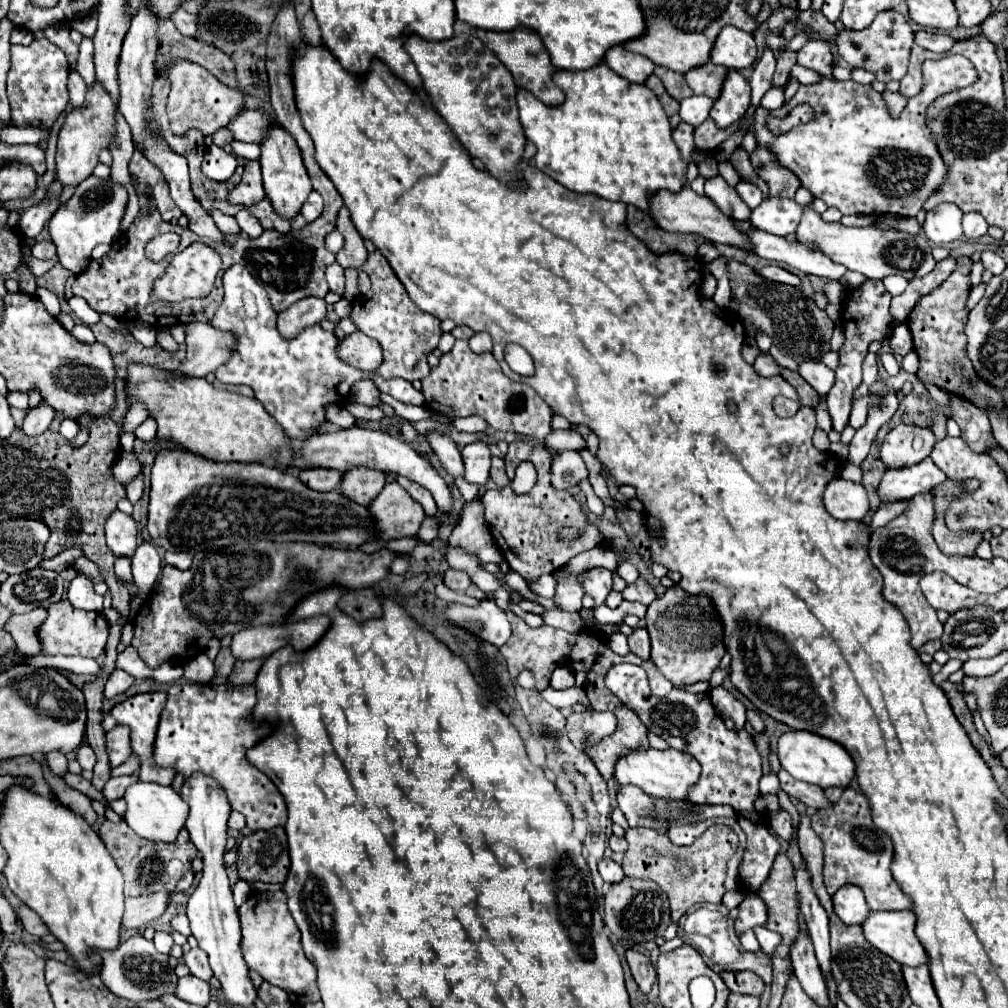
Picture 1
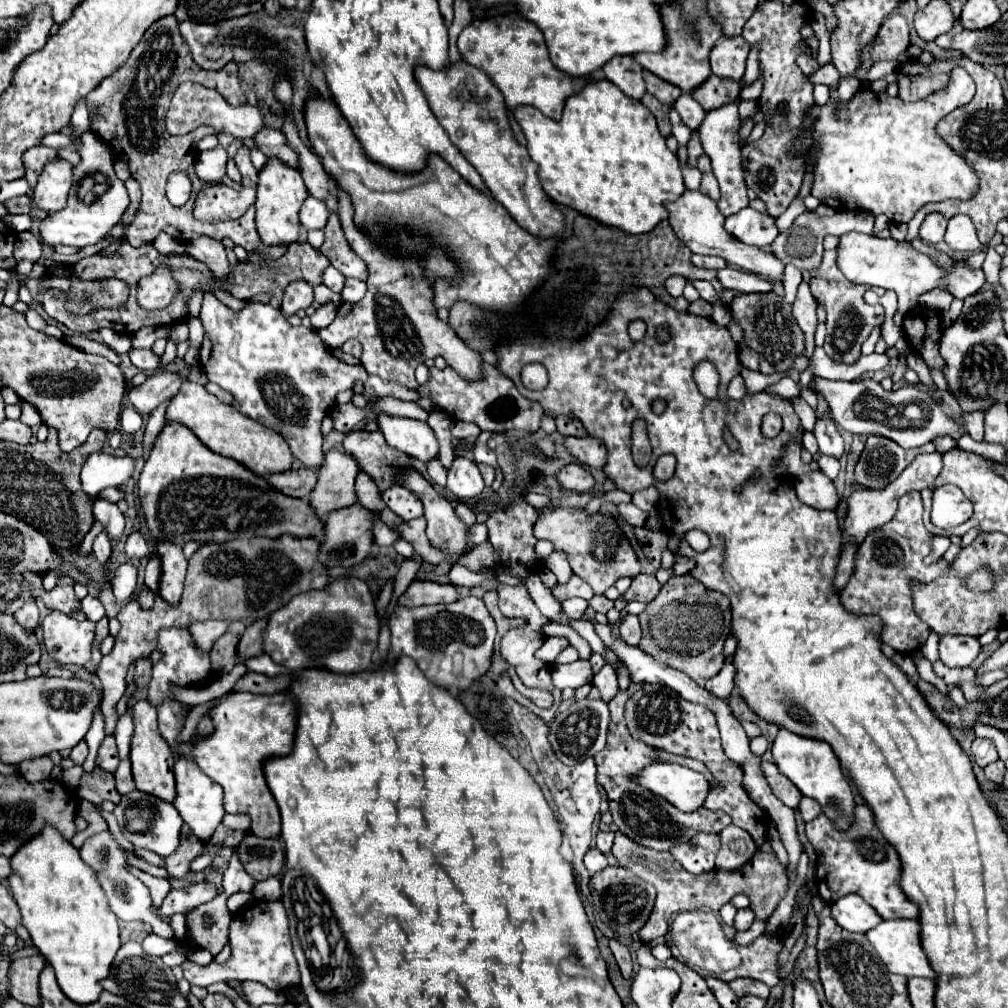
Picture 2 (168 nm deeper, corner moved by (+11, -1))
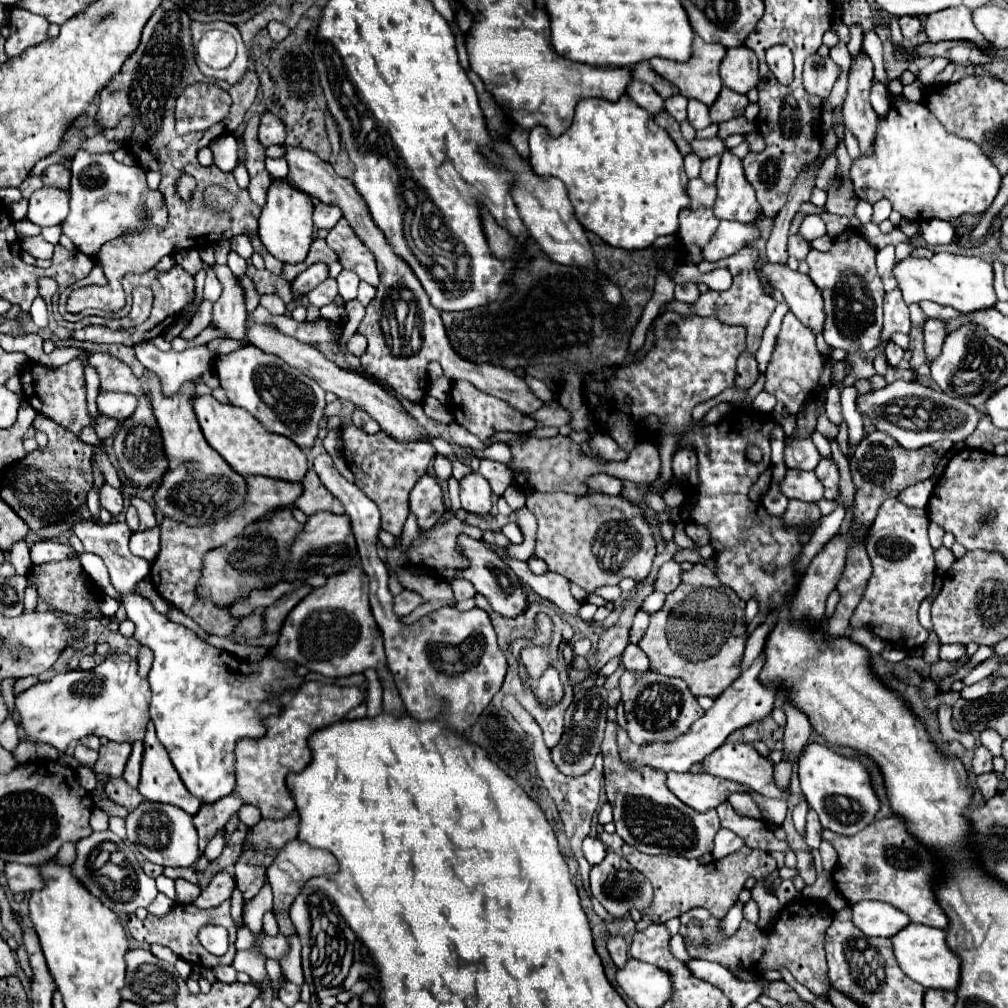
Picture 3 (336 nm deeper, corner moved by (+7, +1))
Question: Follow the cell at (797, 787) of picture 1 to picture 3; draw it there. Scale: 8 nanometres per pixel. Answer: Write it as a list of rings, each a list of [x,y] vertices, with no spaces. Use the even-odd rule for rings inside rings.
[[[727,741],[719,749],[715,749],[709,757],[705,757],[705,761],[701,761],[701,767],[709,775],[737,781],[765,797],[773,799],[789,797],[789,791],[777,789],[773,781],[773,763],[761,757],[747,743]]]

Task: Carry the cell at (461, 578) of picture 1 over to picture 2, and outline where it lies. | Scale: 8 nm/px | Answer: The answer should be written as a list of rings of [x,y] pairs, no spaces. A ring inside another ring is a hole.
[[[413,579],[407,591],[399,597],[399,605],[419,607],[419,605],[433,605],[433,603],[453,603],[457,599],[459,595],[453,585]]]

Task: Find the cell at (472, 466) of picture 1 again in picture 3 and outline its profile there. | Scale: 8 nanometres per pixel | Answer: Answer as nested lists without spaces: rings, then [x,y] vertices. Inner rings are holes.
[[[471,473],[459,485],[461,485],[461,507],[475,517],[481,517],[481,519],[487,517],[491,513],[489,483],[479,473]]]

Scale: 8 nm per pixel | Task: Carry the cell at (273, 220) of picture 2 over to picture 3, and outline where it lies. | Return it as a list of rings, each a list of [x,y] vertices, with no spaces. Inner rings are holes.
[[[283,179],[273,181],[269,193],[267,193],[267,203],[261,211],[259,217],[259,237],[267,251],[277,257],[281,263],[301,263],[305,261],[309,247],[313,243],[313,201],[309,195],[293,189],[289,183]]]

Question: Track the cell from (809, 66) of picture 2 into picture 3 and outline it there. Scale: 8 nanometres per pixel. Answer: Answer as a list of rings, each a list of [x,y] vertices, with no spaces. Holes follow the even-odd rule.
[[[811,55],[805,59],[803,65],[803,87],[811,95],[819,99],[827,99],[839,75],[841,75],[841,67],[835,61],[831,61],[829,57]]]

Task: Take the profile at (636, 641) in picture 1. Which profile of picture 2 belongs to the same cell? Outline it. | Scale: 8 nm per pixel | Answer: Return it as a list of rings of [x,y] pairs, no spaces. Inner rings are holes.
[[[625,615],[625,617],[621,619],[619,639],[621,639],[623,643],[629,643],[631,647],[639,645],[639,641],[641,641],[641,627],[639,627],[637,615]]]

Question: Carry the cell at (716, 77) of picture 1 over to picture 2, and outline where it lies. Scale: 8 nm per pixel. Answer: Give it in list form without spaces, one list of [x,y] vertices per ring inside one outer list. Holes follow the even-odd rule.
[[[709,75],[709,79],[701,87],[697,87],[697,91],[693,91],[691,95],[701,103],[705,111],[711,111],[725,103],[737,101],[739,89],[741,87],[735,79],[721,79],[717,75]]]

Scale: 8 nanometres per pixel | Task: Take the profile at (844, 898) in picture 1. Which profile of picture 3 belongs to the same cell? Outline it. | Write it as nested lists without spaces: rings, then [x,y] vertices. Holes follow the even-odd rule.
[[[861,901],[851,905],[851,909],[853,923],[869,937],[893,937],[893,933],[899,933],[911,923],[905,913],[883,901]]]

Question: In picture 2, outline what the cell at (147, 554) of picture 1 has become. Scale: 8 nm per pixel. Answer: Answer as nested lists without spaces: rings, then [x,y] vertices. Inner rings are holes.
[[[133,531],[129,537],[127,537],[127,541],[125,541],[125,553],[127,553],[127,557],[129,559],[133,559],[133,561],[139,561],[139,559],[143,559],[145,555],[147,555],[147,543],[145,543],[145,539],[141,537],[141,533],[137,533],[137,531]]]

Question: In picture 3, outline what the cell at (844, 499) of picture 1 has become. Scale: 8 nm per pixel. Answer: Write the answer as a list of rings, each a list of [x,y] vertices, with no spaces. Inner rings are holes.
[[[787,469],[783,481],[779,483],[779,489],[787,499],[799,499],[807,503],[823,499],[823,485],[817,481],[817,475],[813,471]]]

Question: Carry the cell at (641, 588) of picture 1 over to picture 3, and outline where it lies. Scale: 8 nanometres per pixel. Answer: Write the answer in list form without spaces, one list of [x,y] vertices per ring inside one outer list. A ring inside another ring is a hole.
[[[667,561],[659,571],[659,579],[655,581],[655,589],[663,591],[663,593],[671,593],[681,583],[681,573],[683,573],[683,567],[679,563]]]

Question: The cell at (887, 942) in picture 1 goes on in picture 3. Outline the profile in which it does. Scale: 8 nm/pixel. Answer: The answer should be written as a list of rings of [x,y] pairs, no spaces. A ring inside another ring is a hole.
[[[911,923],[905,929],[901,929],[895,937],[891,937],[893,949],[895,949],[895,959],[897,959],[899,967],[913,981],[921,983],[925,989],[957,991],[957,987],[959,987],[959,977],[961,977],[961,963],[959,961],[961,959],[959,959],[959,955],[955,955],[949,949],[945,937],[947,937],[947,931],[919,925],[919,923]]]

